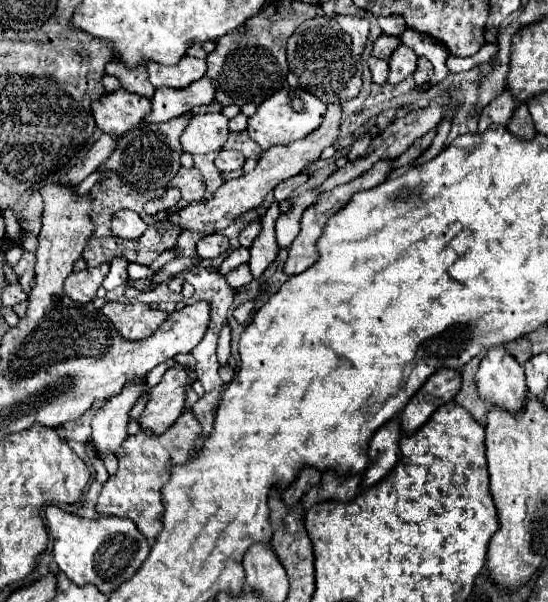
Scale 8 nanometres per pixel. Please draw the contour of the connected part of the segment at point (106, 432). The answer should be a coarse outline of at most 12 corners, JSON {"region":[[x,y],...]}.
{"region":[[130,380],[92,418],[92,444],[116,452],[126,438],[128,412],[146,394]]}

